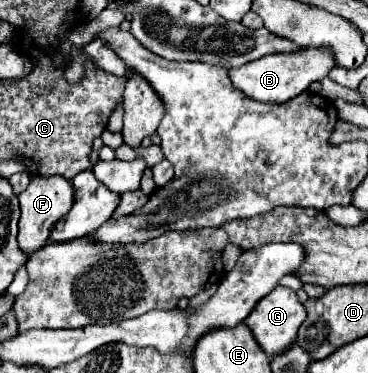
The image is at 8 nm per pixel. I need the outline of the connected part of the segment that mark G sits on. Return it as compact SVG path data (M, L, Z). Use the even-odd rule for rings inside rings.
M280 285L280 287L272 289L264 299L260 299L260 303L254 307L252 315L248 315L248 319L244 323L250 327L254 339L264 349L264 353L268 353L272 357L272 355L284 353L296 341L298 327L302 325L304 319L306 319L306 309L298 301L296 293L292 289Z

